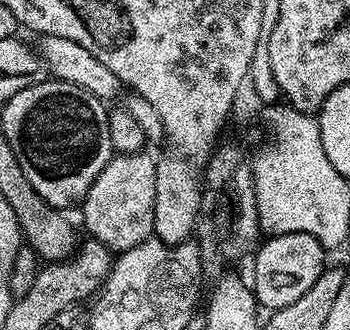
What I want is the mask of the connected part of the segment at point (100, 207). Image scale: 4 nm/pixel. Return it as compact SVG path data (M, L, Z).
M147 151L113 155L84 195L82 209L87 235L105 244L113 253L128 251L153 235L156 160L148 155Z

